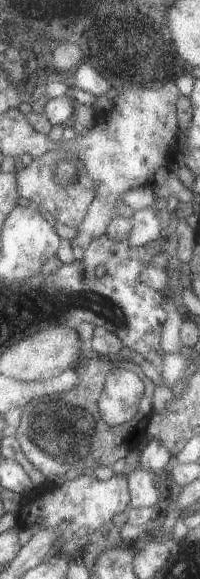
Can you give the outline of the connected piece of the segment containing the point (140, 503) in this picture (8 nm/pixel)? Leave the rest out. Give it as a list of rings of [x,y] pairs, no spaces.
[[[136,468],[128,472],[128,482],[130,482],[130,492],[132,492],[132,508],[160,508],[162,502],[168,498],[168,490],[156,484],[156,474]]]

